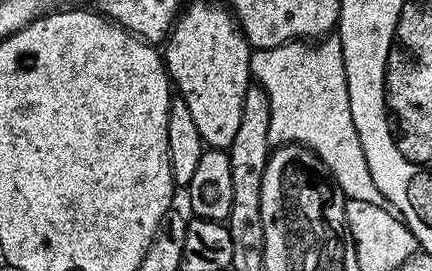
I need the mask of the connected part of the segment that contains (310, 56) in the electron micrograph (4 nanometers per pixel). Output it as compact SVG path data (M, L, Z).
M328 34L318 42L292 42L272 48L254 49L251 53L251 74L254 83L265 90L269 100L269 142L272 146L302 144L310 148L318 156L320 165L329 173L335 187L343 191L347 200L369 202L380 210L395 212L393 202L389 202L385 194L377 190L377 182L373 182L373 174L369 174L365 150L361 150L361 138L353 126L343 44L338 35Z

